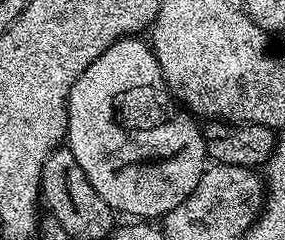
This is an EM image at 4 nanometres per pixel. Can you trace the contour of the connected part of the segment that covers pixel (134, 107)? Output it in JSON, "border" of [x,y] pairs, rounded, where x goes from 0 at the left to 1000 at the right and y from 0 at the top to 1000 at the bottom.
{"border":[[[474,146],[435,154],[425,171],[393,179],[393,196],[379,196],[379,213],[365,213],[365,229],[351,229],[351,246],[337,246],[337,263],[312,271],[295,296],[295,313],[281,313],[281,329],[267,329],[232,433],[239,463],[232,546],[239,613],[253,629],[253,646],[267,646],[267,679],[288,700],[295,729],[309,729],[309,763],[323,763],[323,779],[337,779],[337,813],[351,813],[351,829],[365,829],[365,846],[379,846],[389,875],[411,879],[418,892],[425,892],[421,883],[446,888],[456,900],[446,908],[456,913],[565,913],[579,904],[589,879],[604,879],[604,863],[632,863],[632,846],[646,846],[646,829],[660,829],[660,813],[674,813],[688,763],[702,763],[709,721],[730,696],[723,575],[702,521],[695,538],[691,513],[698,517],[698,508],[600,404],[568,325],[540,208],[516,175],[509,188],[495,171],[498,163],[495,150]]]}

